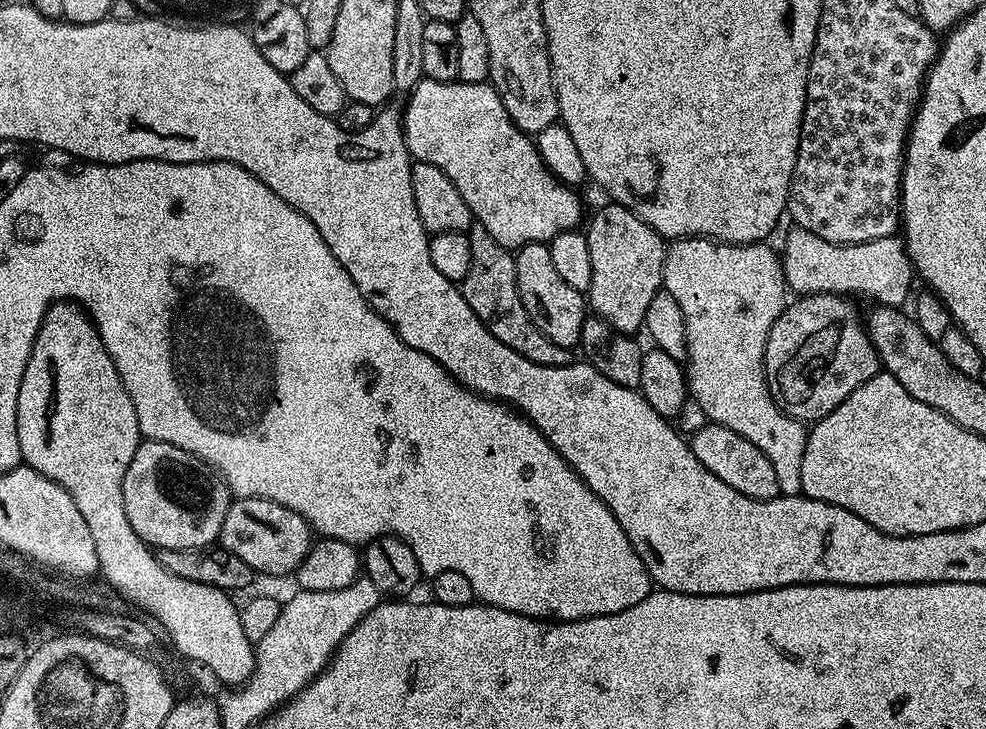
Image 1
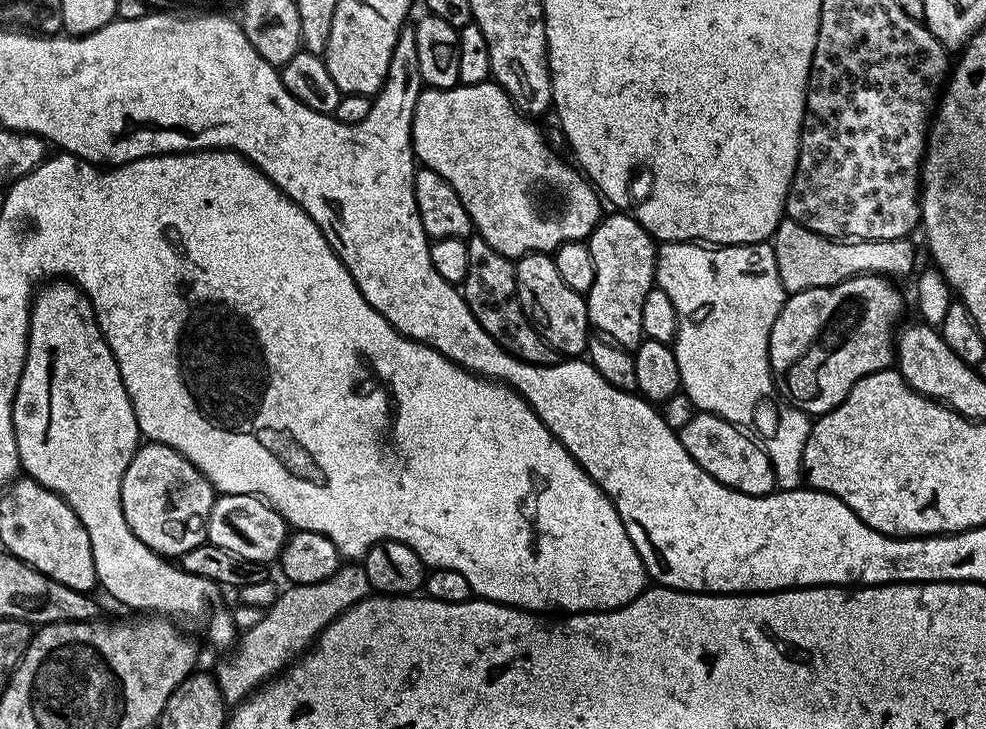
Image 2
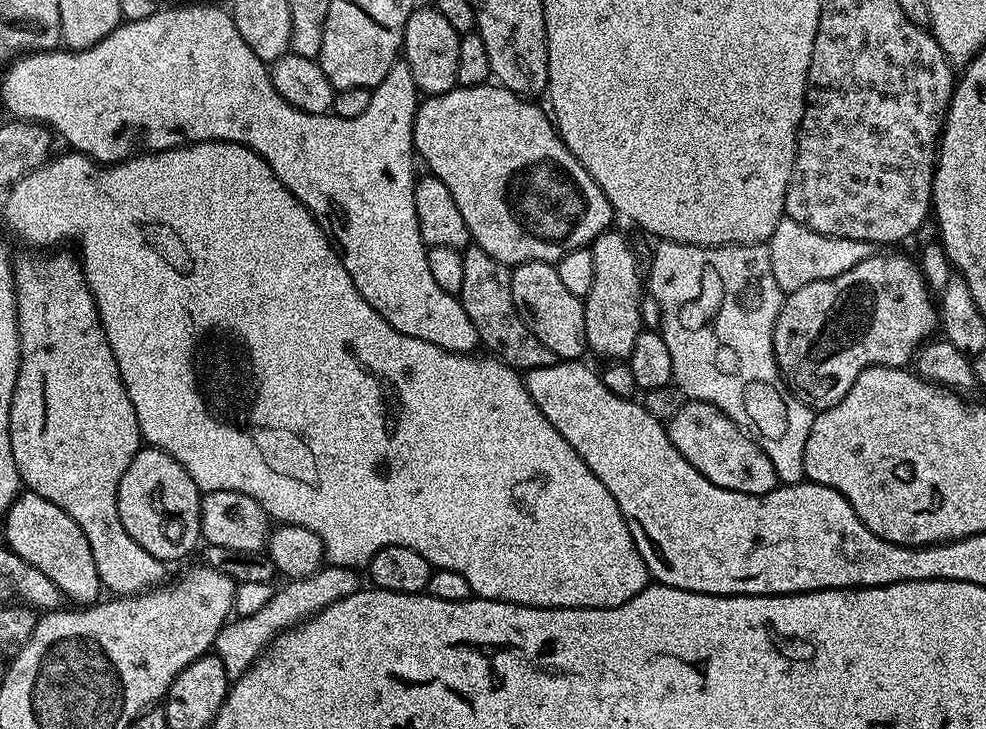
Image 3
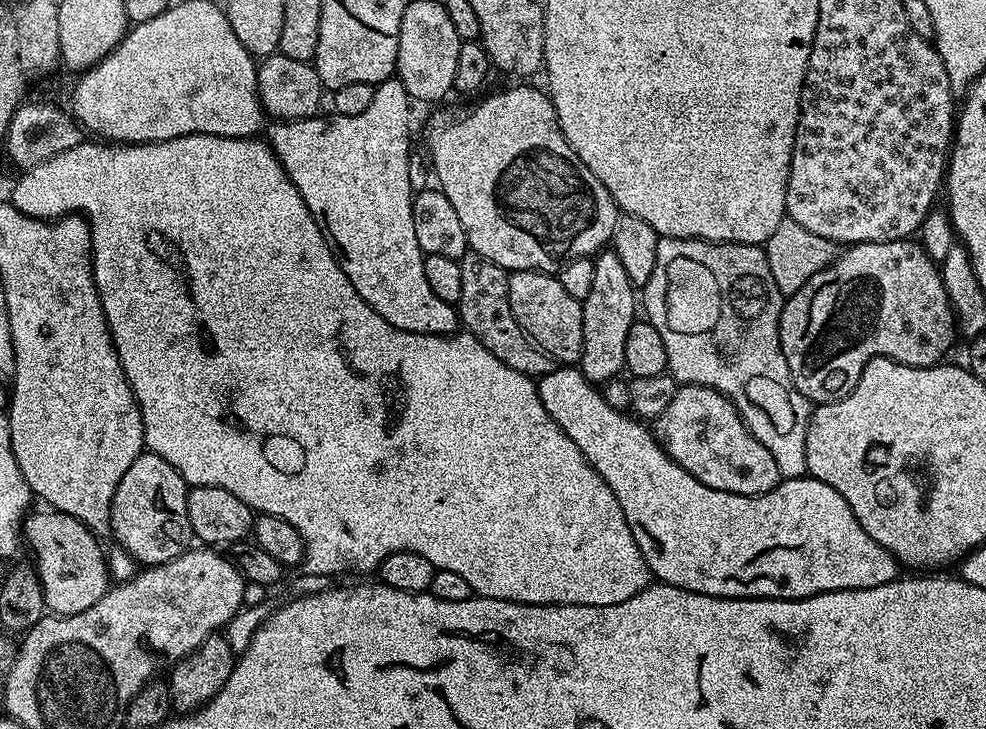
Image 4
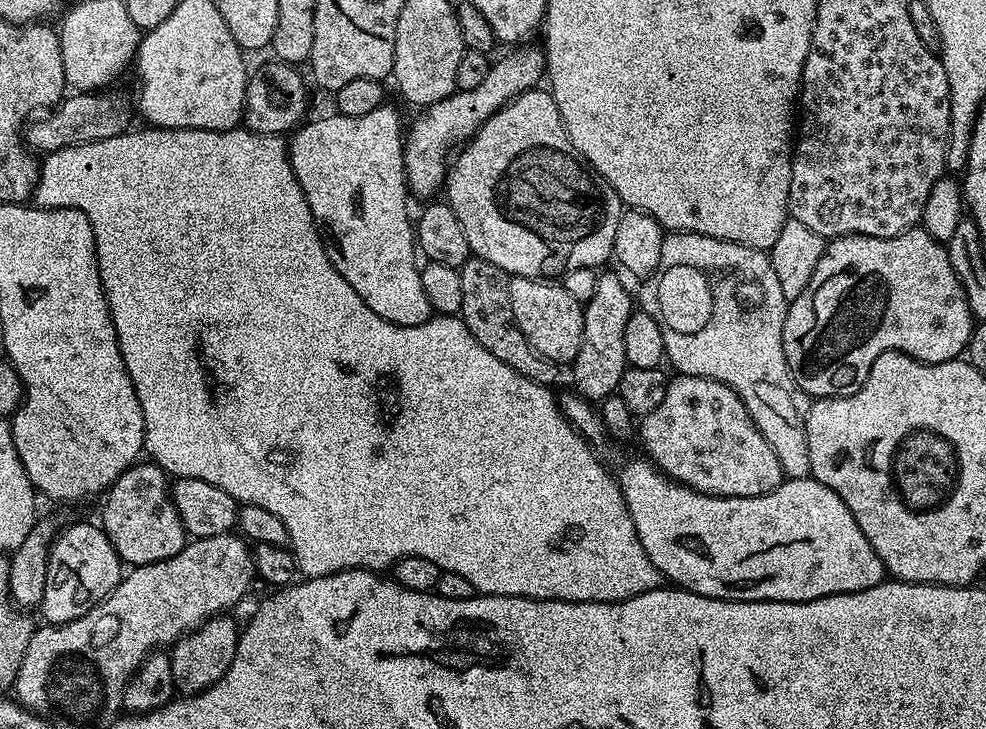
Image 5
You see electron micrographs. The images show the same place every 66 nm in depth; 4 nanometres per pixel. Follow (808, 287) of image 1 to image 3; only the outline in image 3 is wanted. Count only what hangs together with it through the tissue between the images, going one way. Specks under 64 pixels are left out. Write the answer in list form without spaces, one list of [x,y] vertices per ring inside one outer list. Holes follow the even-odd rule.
[[[788,217],[779,220],[774,228],[774,234],[766,243],[774,280],[780,292],[785,294],[801,289],[810,282],[837,277],[838,274],[844,273],[850,266],[856,265],[858,261],[864,260],[870,254],[869,245],[863,241],[818,234]]]

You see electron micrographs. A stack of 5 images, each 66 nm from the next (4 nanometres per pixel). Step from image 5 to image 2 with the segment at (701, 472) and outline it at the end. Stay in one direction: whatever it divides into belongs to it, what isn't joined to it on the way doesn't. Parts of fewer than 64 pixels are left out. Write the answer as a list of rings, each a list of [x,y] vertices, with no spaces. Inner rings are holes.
[[[697,411],[690,422],[679,429],[678,435],[682,446],[686,446],[686,454],[690,454],[690,458],[694,458],[694,462],[698,462],[698,466],[702,466],[706,474],[710,474],[726,487],[751,496],[769,496],[776,488],[776,475],[764,449],[749,433],[737,428],[730,421],[709,412]]]

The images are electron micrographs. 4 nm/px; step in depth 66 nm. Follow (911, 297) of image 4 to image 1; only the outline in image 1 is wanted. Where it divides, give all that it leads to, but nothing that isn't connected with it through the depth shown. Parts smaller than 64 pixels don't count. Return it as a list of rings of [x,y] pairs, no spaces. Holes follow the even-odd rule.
[[[818,292],[816,295],[801,295],[796,301],[789,303],[785,307],[784,312],[778,318],[778,322],[774,322],[774,326],[770,330],[770,338],[766,338],[766,354],[764,355],[764,377],[768,380],[768,389],[774,398],[774,402],[786,415],[794,417],[801,422],[815,422],[821,420],[823,416],[828,416],[836,407],[850,394],[854,394],[854,390],[858,390],[858,386],[862,386],[862,382],[866,382],[870,378],[874,378],[877,372],[881,371],[882,365],[874,346],[868,337],[868,329],[862,316],[856,313],[856,308],[851,304],[847,295],[835,295],[830,292]]]

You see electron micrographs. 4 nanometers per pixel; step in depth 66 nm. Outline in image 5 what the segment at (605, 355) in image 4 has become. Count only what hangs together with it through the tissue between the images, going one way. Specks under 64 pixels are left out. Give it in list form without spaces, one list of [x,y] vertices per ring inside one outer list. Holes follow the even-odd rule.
[[[605,271],[598,278],[598,290],[594,290],[594,298],[590,298],[583,309],[582,346],[570,365],[572,384],[576,387],[573,389],[585,400],[599,402],[619,389],[622,374],[628,367],[622,337],[626,330],[626,318],[630,318],[634,311],[634,296],[624,289],[623,282],[614,273]]]

